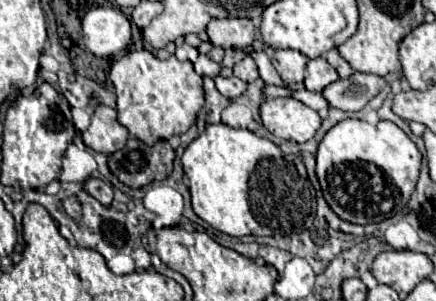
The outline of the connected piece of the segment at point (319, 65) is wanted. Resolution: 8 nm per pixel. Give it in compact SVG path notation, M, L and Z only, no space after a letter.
M324 57L308 61L306 79L304 79L304 85L308 91L322 91L326 85L334 81L338 81L338 73Z

